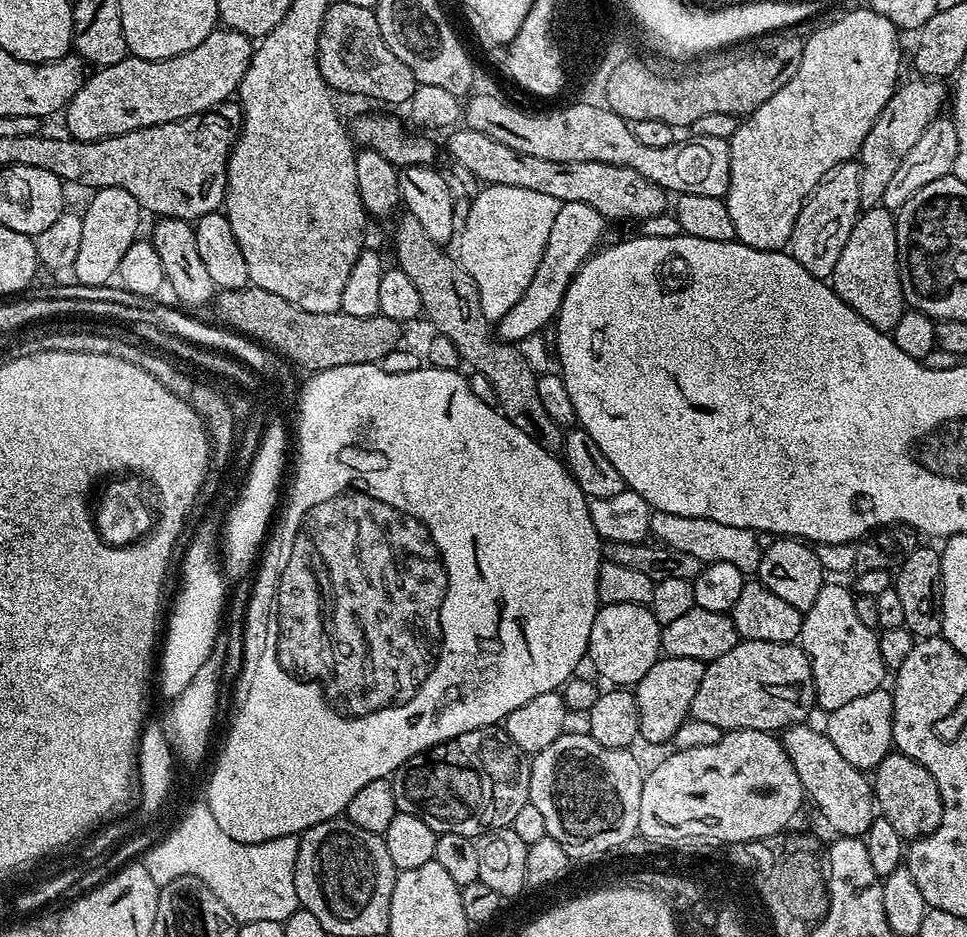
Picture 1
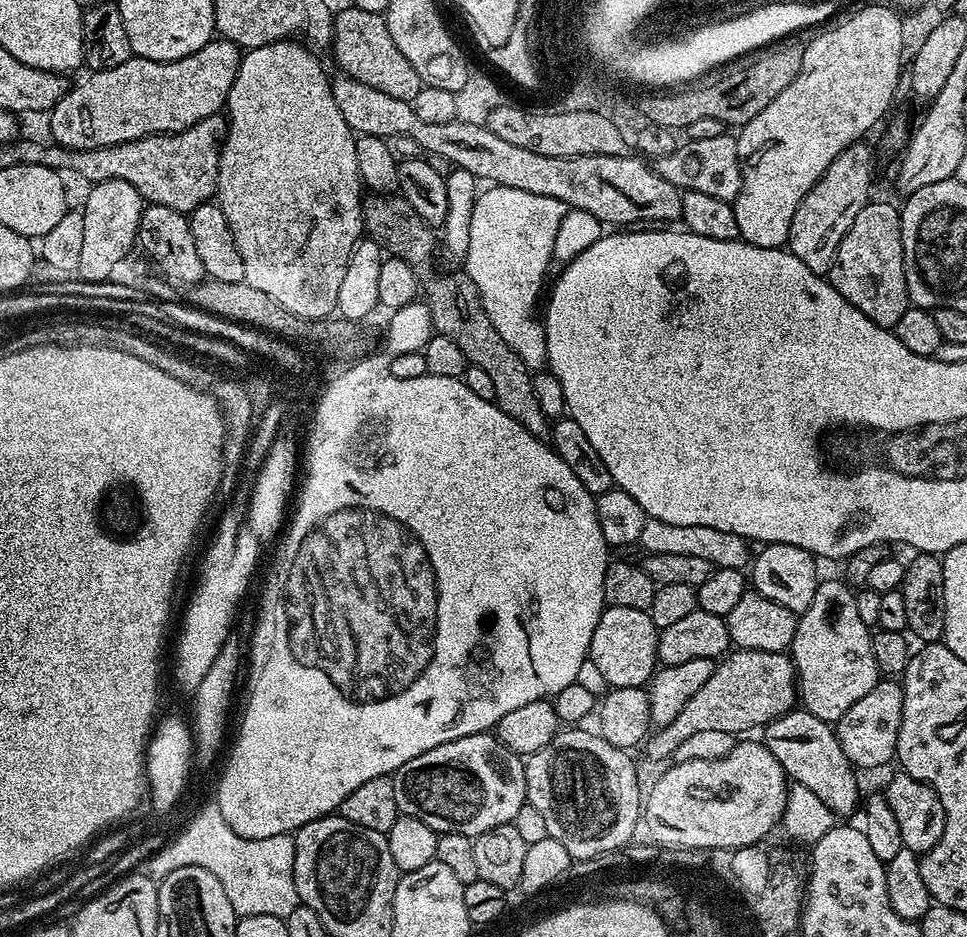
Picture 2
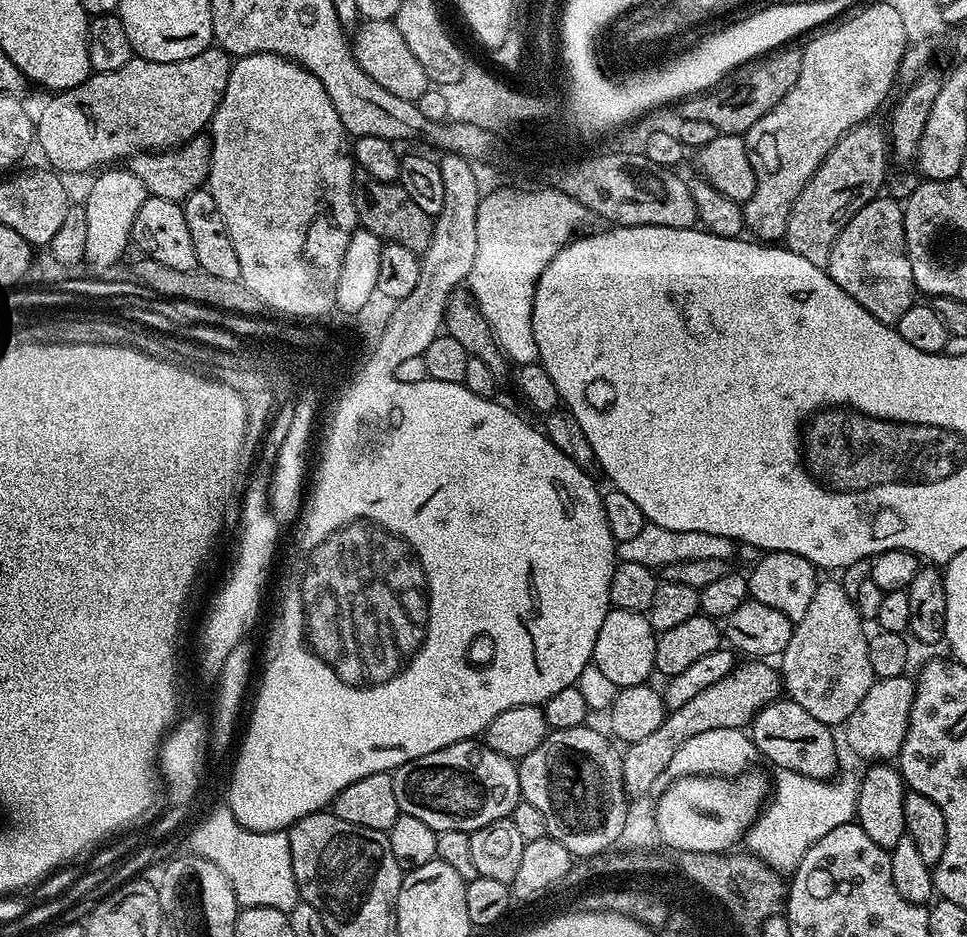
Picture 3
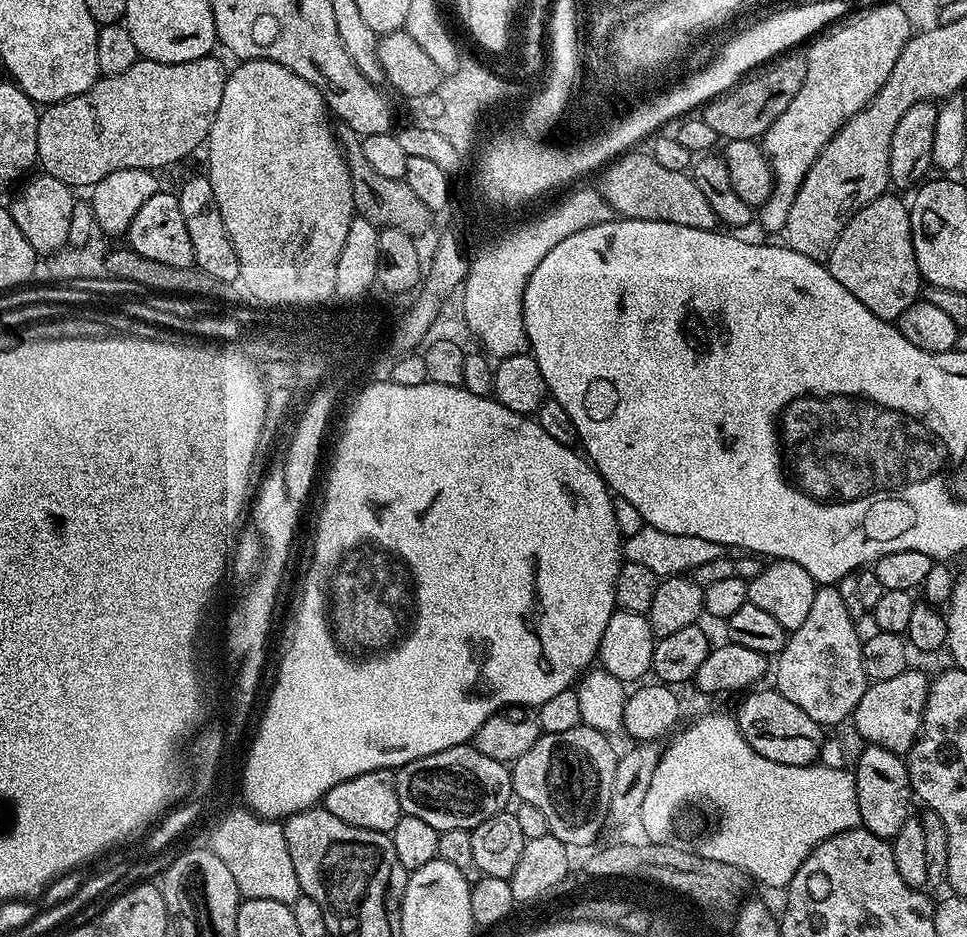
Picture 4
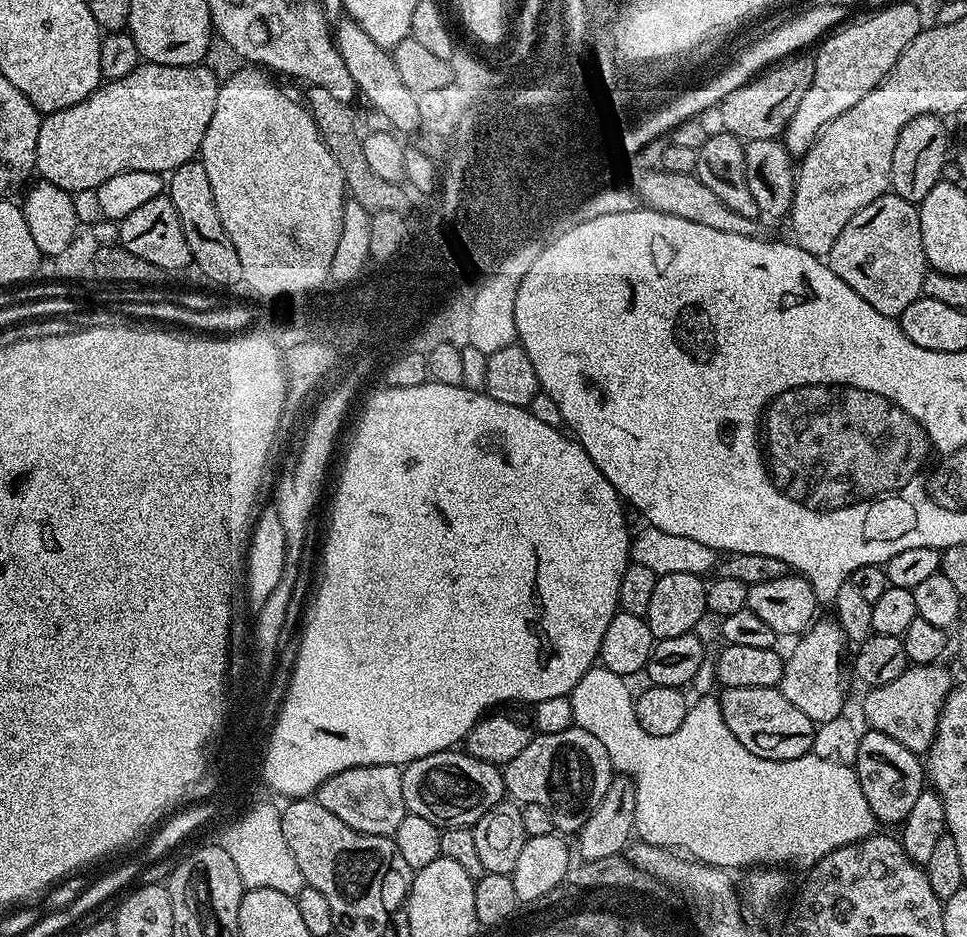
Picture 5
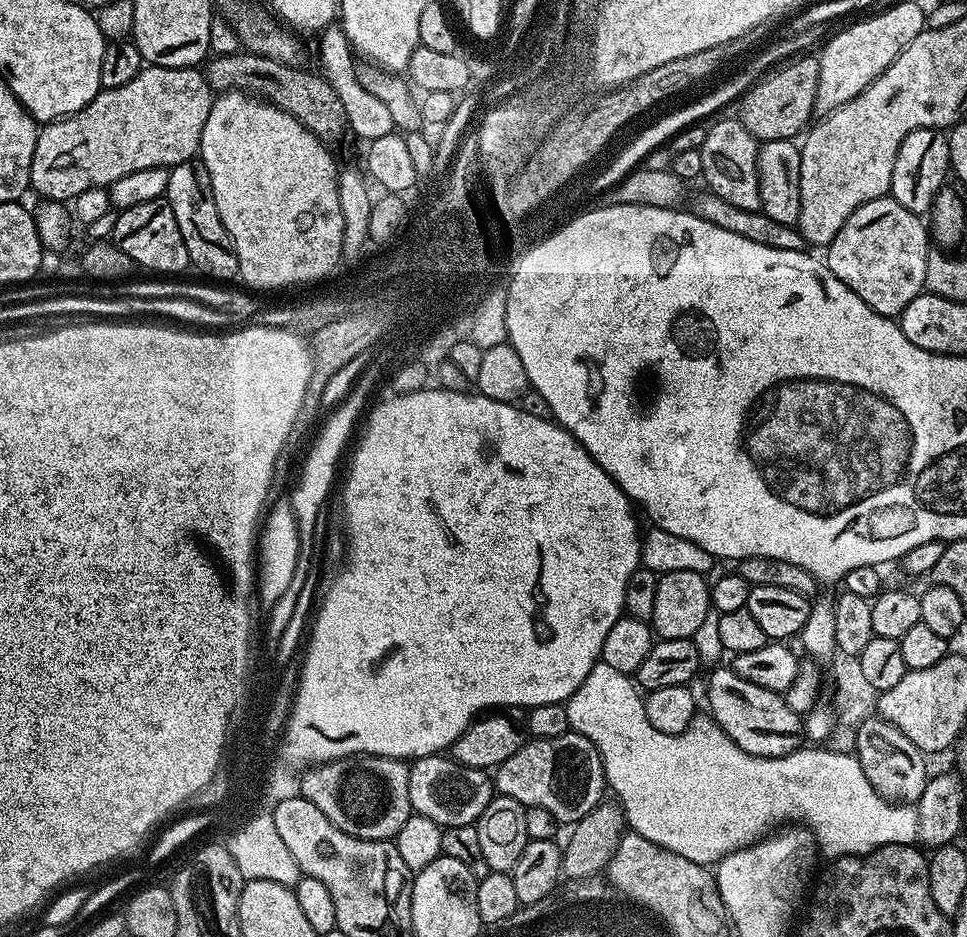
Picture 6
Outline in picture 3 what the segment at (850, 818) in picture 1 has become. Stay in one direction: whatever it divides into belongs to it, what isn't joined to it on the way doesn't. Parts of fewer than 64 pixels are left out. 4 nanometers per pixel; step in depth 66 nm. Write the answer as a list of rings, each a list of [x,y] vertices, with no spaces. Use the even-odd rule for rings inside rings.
[[[791,698],[773,700],[771,704],[752,717],[750,725],[752,746],[759,755],[761,752],[770,763],[776,764],[777,769],[794,770],[798,774],[809,776],[815,780],[832,778],[837,775],[836,740],[832,737],[832,732],[833,729],[829,725],[818,722],[818,718],[814,718],[811,714],[806,714],[806,710],[802,710],[802,706],[798,706],[798,702],[794,702]]]

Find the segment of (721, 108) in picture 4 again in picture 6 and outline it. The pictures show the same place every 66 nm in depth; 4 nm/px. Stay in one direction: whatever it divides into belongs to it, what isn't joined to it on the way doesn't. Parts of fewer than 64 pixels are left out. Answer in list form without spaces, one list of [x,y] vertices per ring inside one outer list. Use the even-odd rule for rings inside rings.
[[[815,55],[798,59],[789,59],[783,66],[761,75],[738,100],[740,124],[746,126],[746,130],[750,130],[750,134],[756,137],[757,141],[792,140],[809,127],[816,112],[820,62]]]

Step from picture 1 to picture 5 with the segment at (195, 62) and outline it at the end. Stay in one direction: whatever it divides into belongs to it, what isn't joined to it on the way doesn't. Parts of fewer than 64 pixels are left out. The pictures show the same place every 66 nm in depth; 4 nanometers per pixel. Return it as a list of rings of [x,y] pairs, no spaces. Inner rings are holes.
[[[141,62],[126,78],[118,78],[101,83],[99,88],[82,102],[78,102],[73,108],[63,108],[57,112],[47,113],[40,121],[38,130],[38,146],[36,147],[36,172],[41,181],[48,181],[62,190],[75,194],[78,192],[91,192],[106,178],[114,178],[114,174],[123,172],[158,172],[161,174],[171,174],[176,171],[178,166],[182,166],[187,160],[197,159],[202,138],[206,134],[206,126],[210,126],[210,118],[214,118],[214,106],[218,106],[218,94],[220,93],[221,77],[216,77],[210,69],[204,68],[203,63],[187,64],[186,66],[166,66],[165,64],[149,64]]]

